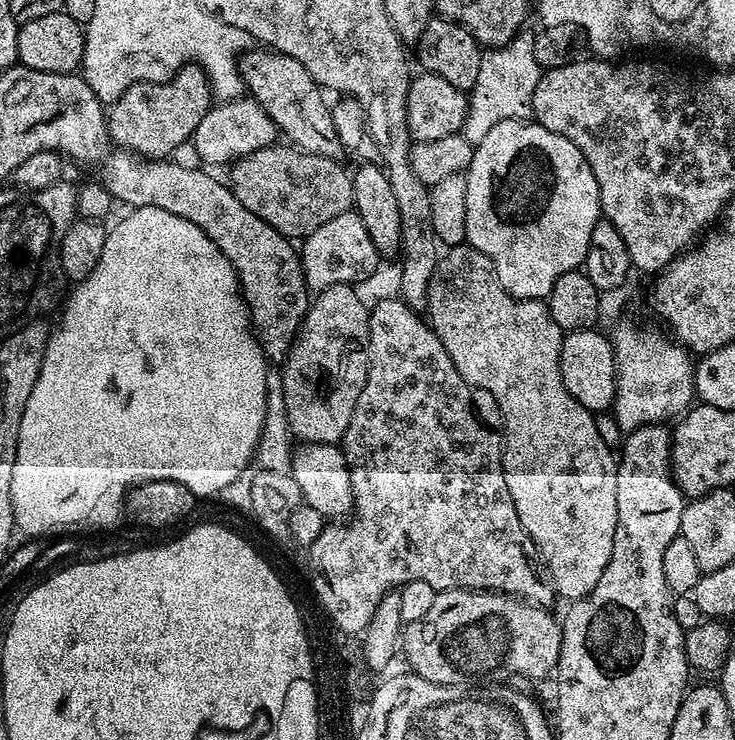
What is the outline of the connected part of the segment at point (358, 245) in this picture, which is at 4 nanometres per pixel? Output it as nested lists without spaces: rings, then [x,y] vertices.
[[[354,210],[338,214],[338,218],[330,218],[326,226],[318,226],[318,230],[303,237],[299,254],[304,281],[312,290],[323,290],[330,284],[359,285],[359,280],[368,280],[375,274],[376,263],[382,260],[366,225]]]

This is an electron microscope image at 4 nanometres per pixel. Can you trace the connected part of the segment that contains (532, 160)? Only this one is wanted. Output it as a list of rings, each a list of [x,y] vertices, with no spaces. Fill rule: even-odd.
[[[503,120],[473,147],[466,175],[464,239],[490,258],[498,282],[511,296],[520,300],[544,300],[562,274],[575,272],[583,265],[590,246],[590,230],[594,230],[602,213],[594,170],[590,170],[582,150],[574,142],[535,122]]]

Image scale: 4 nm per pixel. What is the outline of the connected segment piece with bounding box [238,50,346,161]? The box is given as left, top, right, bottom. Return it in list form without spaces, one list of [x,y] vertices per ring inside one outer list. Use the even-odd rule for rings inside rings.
[[[249,50],[238,61],[240,65],[240,77],[244,79],[247,95],[260,103],[262,110],[266,110],[268,117],[276,123],[277,129],[283,135],[285,132],[292,139],[289,141],[299,148],[300,151],[318,154],[322,158],[343,161],[345,159],[344,156],[346,156],[346,149],[338,137],[336,137],[331,117],[332,109],[329,101],[324,101],[325,93],[322,91],[320,85],[314,82],[314,78],[310,78],[310,70],[306,70],[306,66],[302,66],[302,62],[294,62],[294,58],[290,58],[281,52],[275,50],[260,51],[264,52]]]

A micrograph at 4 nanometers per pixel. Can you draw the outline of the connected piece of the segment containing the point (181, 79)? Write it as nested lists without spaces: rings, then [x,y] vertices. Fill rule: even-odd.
[[[186,64],[179,68],[169,80],[158,82],[138,82],[130,85],[127,90],[116,99],[115,104],[107,109],[108,135],[115,147],[123,148],[146,160],[167,160],[179,150],[183,144],[187,145],[192,135],[198,130],[198,122],[206,118],[206,114],[214,107],[212,87],[208,85],[208,76],[198,64]]]

